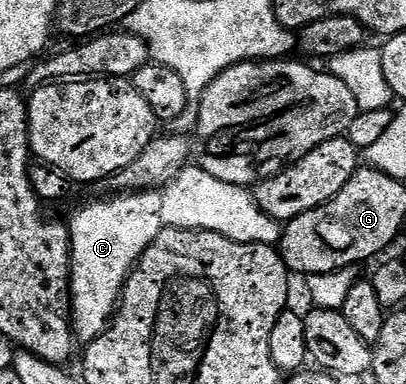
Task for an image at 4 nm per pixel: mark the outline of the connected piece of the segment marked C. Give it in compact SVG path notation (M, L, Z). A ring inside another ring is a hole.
M139 191L98 199L78 213L78 226L72 229L72 324L79 338L89 343L110 328L120 304L122 289L144 251L162 233L162 193Z

